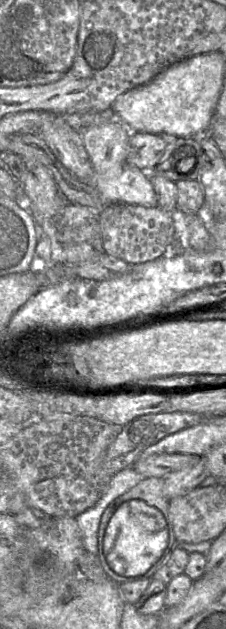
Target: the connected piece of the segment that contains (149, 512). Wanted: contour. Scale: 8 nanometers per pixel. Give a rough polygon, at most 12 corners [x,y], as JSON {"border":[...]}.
{"border":[[144,501],[122,505],[103,549],[120,576],[163,556],[168,523]]}

